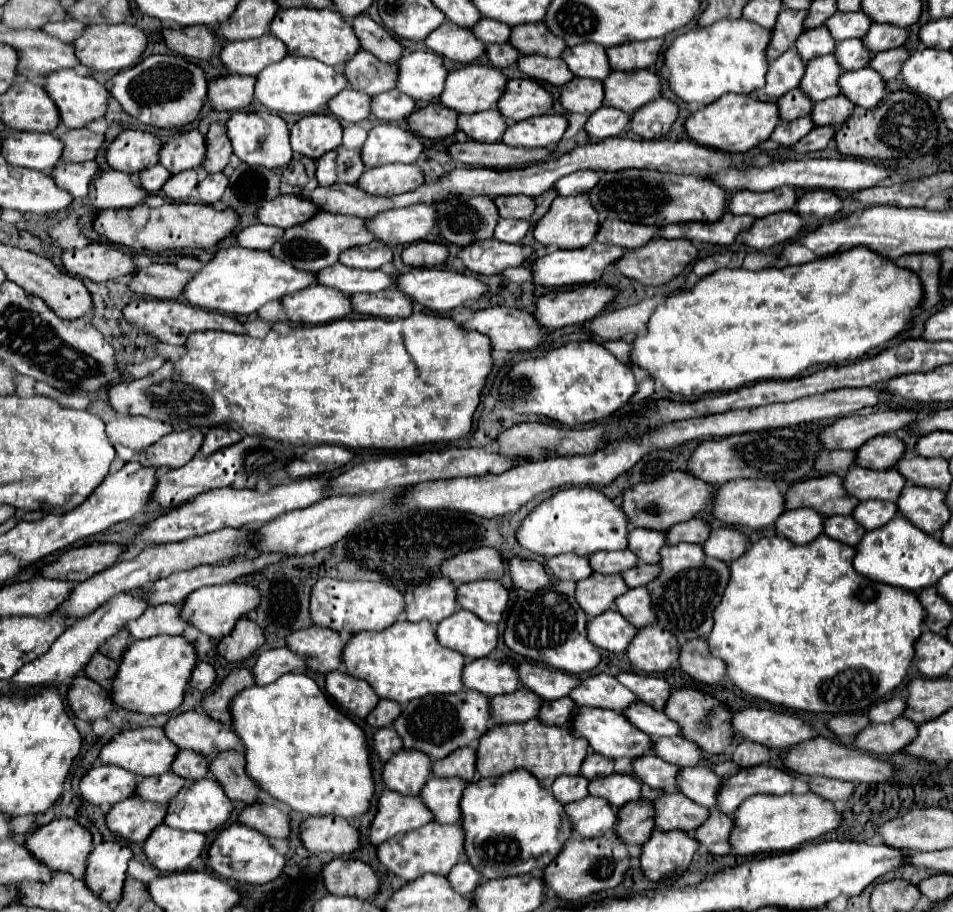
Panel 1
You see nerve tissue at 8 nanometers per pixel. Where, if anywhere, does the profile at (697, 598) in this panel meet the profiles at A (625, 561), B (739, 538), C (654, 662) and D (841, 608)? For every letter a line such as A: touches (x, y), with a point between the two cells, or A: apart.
A: apart
B: touches (712, 556)
C: touches (670, 631)
D: touches (720, 601)

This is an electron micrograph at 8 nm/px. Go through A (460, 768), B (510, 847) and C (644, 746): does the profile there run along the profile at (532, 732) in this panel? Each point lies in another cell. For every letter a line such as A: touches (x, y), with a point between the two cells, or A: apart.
A: touches (475, 761)
B: touches (516, 769)
C: touches (580, 736)

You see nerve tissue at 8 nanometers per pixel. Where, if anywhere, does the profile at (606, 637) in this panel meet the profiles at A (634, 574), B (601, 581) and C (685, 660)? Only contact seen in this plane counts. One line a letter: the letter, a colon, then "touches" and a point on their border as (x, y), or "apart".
A: apart
B: touches (602, 612)
C: apart

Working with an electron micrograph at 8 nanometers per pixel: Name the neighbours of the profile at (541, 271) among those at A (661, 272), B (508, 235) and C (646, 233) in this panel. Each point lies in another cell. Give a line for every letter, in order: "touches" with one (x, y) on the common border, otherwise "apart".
A: touches (620, 258)
B: apart
C: touches (611, 244)

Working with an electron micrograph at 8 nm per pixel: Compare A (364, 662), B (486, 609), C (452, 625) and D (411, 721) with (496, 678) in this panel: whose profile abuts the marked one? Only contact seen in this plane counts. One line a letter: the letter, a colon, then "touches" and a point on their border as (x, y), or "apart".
A: touches (462, 676)
B: apart
C: touches (479, 657)
D: touches (479, 691)

